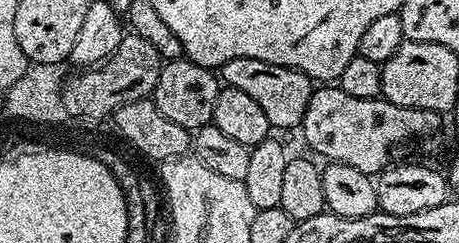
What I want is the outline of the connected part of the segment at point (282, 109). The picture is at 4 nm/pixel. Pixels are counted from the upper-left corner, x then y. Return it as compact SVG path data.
M231 59L231 63L221 66L219 77L228 88L244 91L248 97L255 99L255 103L263 107L263 115L267 115L274 130L296 130L300 126L315 88L309 76L298 69L275 63L263 63L263 59Z

